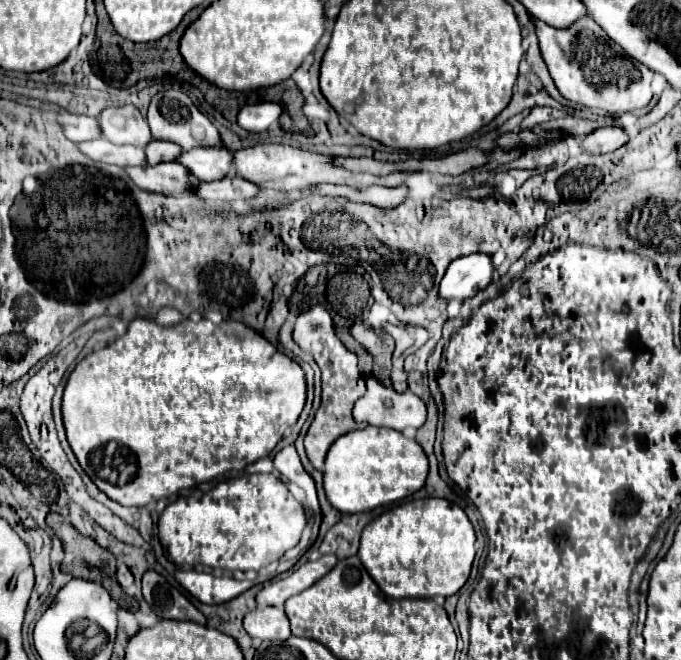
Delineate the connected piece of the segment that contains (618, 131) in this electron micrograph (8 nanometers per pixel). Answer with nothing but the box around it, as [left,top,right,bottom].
[581,126,629,154]

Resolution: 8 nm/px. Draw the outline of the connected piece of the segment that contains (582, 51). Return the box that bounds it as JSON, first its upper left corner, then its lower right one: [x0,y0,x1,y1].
[529,14,653,114]

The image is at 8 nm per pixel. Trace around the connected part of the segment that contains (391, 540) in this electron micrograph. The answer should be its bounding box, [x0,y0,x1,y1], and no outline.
[359,498,475,598]

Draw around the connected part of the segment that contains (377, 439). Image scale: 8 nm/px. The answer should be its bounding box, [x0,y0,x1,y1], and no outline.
[323,426,427,514]

